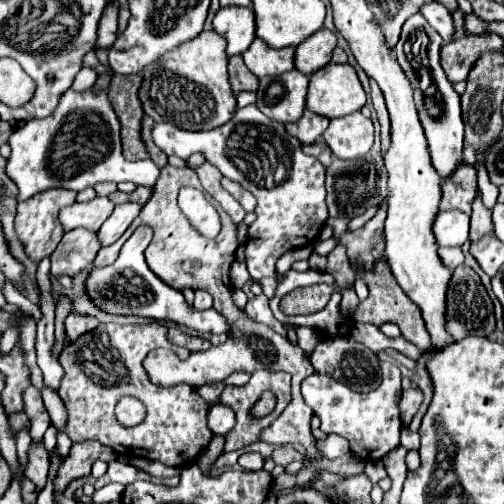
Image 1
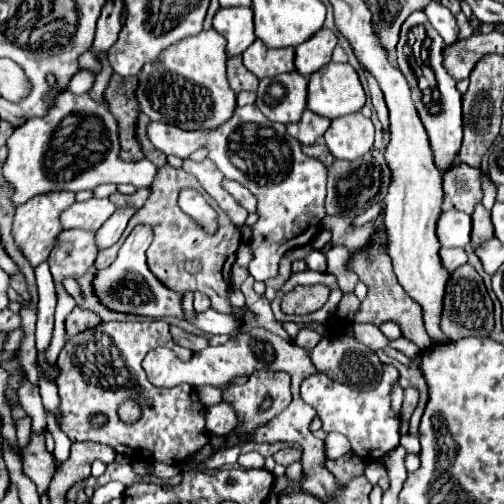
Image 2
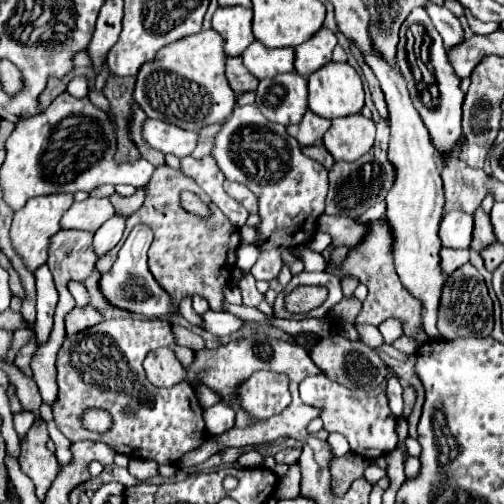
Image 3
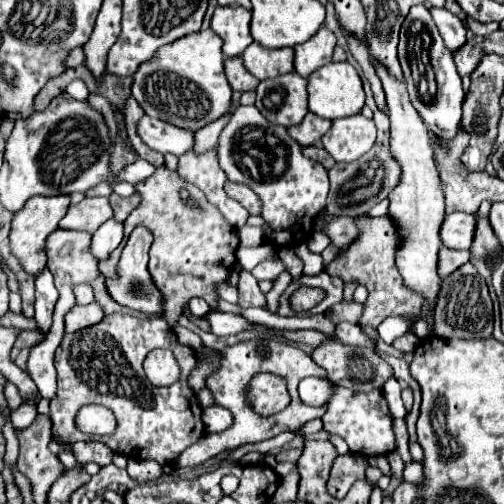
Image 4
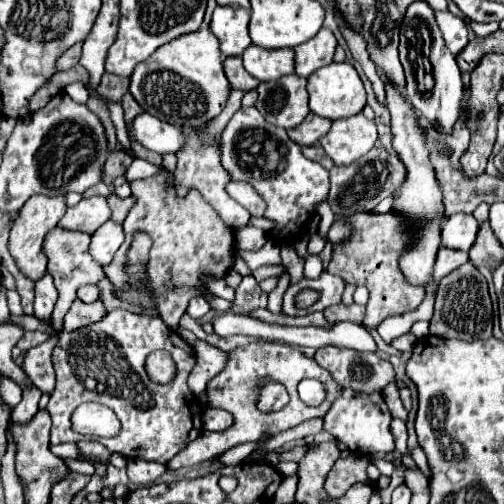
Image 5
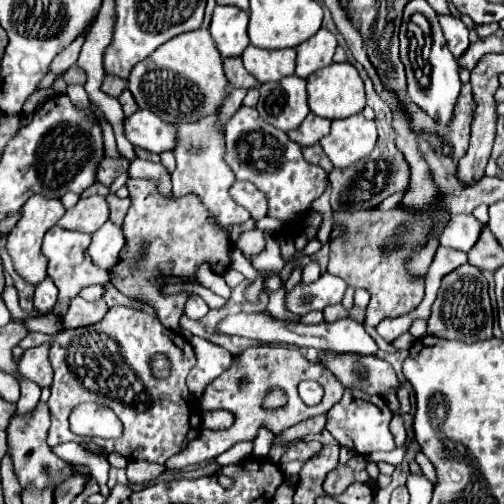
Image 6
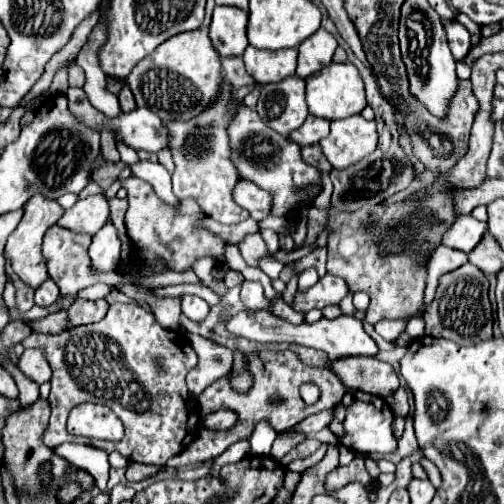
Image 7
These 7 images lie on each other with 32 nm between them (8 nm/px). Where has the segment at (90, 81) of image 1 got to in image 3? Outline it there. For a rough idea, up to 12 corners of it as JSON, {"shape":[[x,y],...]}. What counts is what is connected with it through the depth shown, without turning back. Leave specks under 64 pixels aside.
{"shape":[[74,76],[66,88],[72,96],[88,94],[88,78]]}

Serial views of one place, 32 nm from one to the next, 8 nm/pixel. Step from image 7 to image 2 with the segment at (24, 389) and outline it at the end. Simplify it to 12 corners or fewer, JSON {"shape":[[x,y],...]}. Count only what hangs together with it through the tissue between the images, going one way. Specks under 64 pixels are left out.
{"shape":[[28,416],[18,422],[18,448],[24,450],[30,440]]}

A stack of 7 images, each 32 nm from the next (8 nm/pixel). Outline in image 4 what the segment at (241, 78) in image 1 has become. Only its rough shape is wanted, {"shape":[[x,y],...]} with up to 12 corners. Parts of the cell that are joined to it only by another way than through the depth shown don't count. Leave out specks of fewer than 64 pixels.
{"shape":[[226,58],[226,78],[236,92],[256,90],[258,80],[242,58]]}

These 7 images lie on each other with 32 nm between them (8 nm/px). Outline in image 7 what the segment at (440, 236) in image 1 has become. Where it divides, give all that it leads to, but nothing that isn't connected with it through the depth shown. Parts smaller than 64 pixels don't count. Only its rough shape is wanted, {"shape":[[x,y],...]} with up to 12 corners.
{"shape":[[456,216],[442,244],[470,252],[486,232],[486,222]]}

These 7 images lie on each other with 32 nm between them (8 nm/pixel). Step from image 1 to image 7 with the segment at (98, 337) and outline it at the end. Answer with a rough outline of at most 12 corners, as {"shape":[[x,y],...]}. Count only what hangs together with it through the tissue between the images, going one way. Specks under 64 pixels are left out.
{"shape":[[142,306],[32,332],[52,368],[48,448],[76,404],[122,420],[114,446],[164,466],[194,440],[196,352]]}

